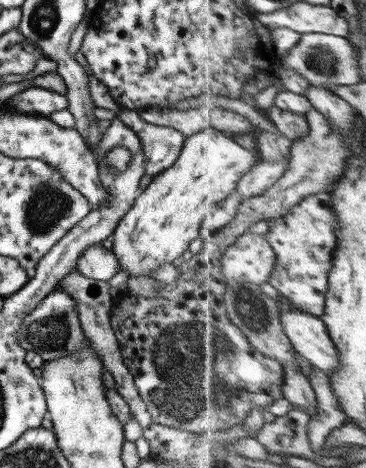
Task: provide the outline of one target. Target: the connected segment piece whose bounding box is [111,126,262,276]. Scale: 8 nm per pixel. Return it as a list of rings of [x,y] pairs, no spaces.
[[[210,126],[185,141],[174,164],[164,172],[153,177],[148,187],[138,194],[132,208],[120,219],[112,236],[111,251],[119,260],[119,268],[128,272],[129,276],[149,276],[164,264],[170,264],[190,250],[190,244],[201,237],[201,222],[205,215],[214,212],[219,202],[228,200],[239,190],[243,176],[248,174],[262,158],[256,150],[246,148],[234,140],[230,133],[212,129]]]

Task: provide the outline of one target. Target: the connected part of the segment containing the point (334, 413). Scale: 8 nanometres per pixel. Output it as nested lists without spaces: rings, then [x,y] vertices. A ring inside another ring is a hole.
[[[314,364],[311,370],[308,377],[318,396],[318,416],[313,416],[312,422],[308,424],[308,434],[314,452],[319,452],[326,447],[331,431],[346,424],[347,415],[332,390],[328,374]]]

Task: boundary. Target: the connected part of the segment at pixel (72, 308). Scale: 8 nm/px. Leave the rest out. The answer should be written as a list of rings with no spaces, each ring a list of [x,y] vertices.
[[[59,289],[52,291],[36,305],[36,308],[23,321],[24,324],[20,328],[18,338],[19,345],[24,350],[37,352],[44,362],[83,349],[83,342],[86,338],[79,321],[78,307],[67,292]]]

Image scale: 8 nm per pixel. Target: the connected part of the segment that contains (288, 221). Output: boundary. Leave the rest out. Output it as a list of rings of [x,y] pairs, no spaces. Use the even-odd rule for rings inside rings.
[[[328,192],[316,196],[308,196],[306,200],[299,205],[296,205],[286,216],[281,216],[280,218],[271,221],[271,230],[266,234],[267,239],[271,241],[272,246],[277,252],[276,270],[275,274],[272,275],[270,283],[280,292],[281,295],[289,298],[294,306],[302,309],[304,312],[311,312],[319,317],[323,317],[327,310],[327,296],[328,291],[331,290],[331,272],[333,271],[333,268],[335,268],[335,250],[340,246],[339,234],[337,233],[337,230],[339,230],[339,218],[337,217],[337,212],[333,207],[333,201],[334,196],[332,196],[332,193]]]

